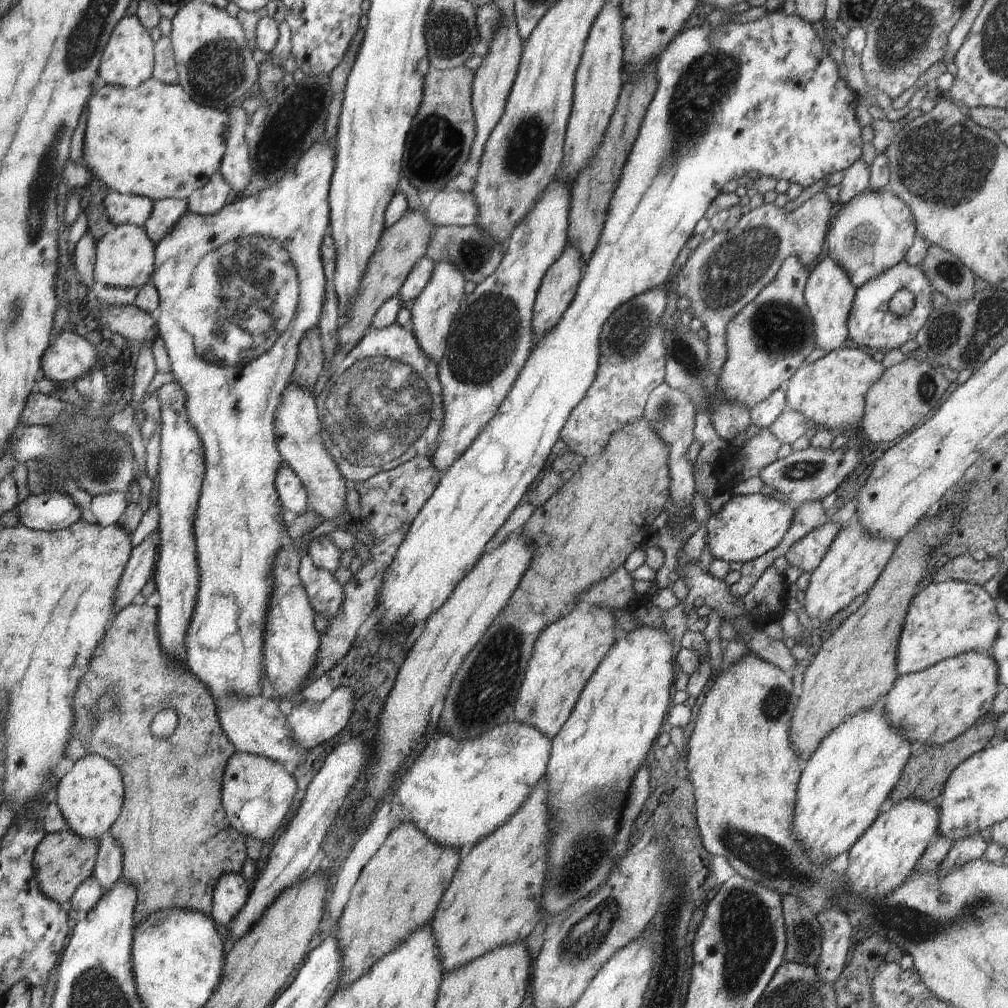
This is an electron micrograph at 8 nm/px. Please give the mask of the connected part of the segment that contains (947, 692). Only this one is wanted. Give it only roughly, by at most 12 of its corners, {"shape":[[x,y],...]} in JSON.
{"shape":[[964,653],[897,678],[883,713],[913,745],[991,714],[998,667]]}

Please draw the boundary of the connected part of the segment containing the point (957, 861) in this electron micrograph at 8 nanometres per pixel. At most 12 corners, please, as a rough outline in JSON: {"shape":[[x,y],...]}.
{"shape":[[979,832],[955,840],[937,871],[946,875],[981,859],[988,845]]}

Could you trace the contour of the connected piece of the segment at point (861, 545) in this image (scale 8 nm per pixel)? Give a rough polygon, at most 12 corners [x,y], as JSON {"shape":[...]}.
{"shape":[[841,528],[801,604],[817,626],[866,594],[894,541]]}

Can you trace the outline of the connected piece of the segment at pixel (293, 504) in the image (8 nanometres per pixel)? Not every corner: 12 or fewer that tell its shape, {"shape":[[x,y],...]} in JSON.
{"shape":[[285,463],[276,471],[276,492],[289,515],[310,510],[307,490]]}

